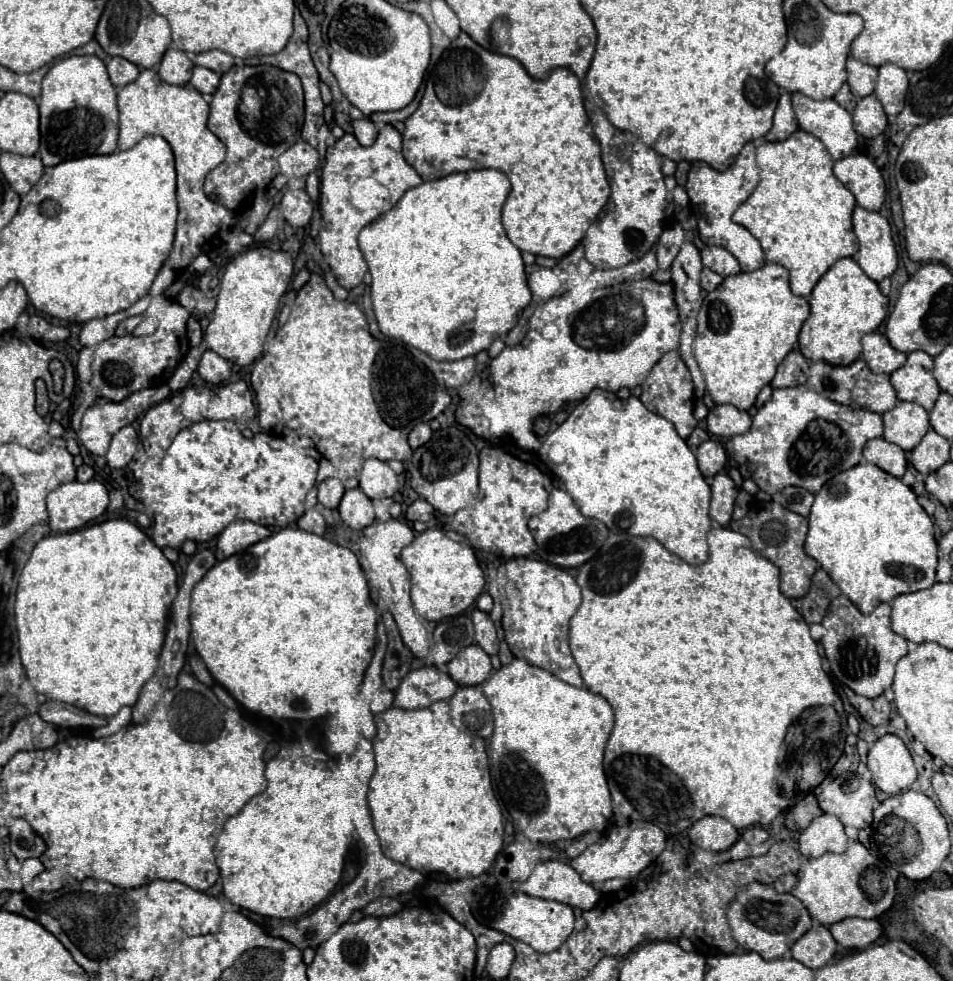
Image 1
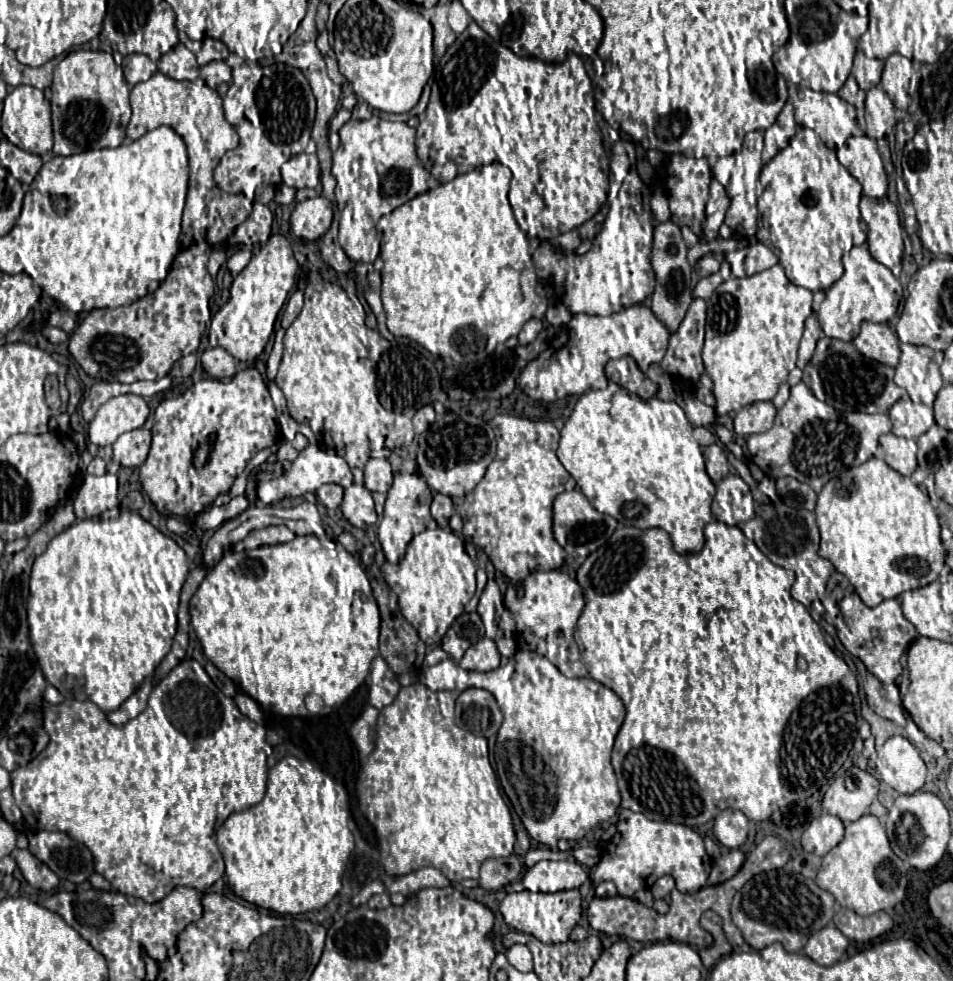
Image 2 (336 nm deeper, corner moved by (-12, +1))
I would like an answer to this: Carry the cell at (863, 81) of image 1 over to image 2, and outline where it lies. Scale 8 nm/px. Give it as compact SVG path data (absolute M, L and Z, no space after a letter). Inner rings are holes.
M856 51L852 75L856 77L860 89L868 91L870 87L878 85L880 77L882 77L882 71L884 71L884 61L880 61L880 59L868 59L862 51Z

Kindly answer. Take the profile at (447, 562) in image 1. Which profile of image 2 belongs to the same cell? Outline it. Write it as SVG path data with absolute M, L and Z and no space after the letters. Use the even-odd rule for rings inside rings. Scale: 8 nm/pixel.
M426 529L408 543L404 557L394 565L384 561L380 567L384 581L398 597L398 607L408 623L416 627L428 647L436 647L454 619L464 611L476 591L476 565L464 549L464 541L452 531Z

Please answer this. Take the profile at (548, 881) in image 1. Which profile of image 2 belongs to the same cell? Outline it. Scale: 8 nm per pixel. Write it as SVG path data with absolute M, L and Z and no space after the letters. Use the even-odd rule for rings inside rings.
M538 861L524 873L522 885L528 891L556 893L564 889L576 889L588 879L588 873L578 861Z

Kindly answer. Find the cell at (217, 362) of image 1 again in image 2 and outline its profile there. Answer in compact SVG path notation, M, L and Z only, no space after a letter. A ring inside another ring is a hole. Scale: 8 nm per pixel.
M210 347L202 353L202 367L208 375L216 377L216 379L224 379L224 377L232 377L236 373L236 365L232 355L228 355L222 347Z

